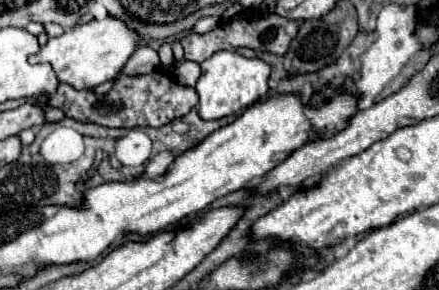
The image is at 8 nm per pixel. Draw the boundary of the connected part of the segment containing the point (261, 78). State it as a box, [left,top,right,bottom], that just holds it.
[196,51,270,119]

